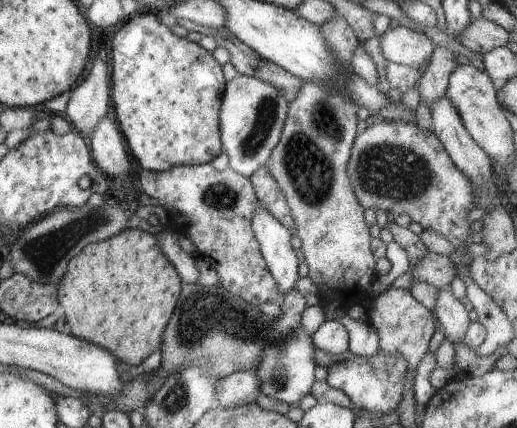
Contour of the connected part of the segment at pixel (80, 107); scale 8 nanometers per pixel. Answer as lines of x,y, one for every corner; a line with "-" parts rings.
96,57
86,79
70,90
70,100
61,115
84,139
91,138
100,119
108,116
108,111
112,109
110,73
109,65

